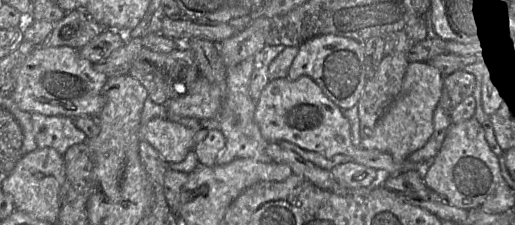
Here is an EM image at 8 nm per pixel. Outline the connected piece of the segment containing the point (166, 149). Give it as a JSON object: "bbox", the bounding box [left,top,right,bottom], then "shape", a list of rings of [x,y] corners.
{"bbox":[140,118,195,163],"shape":[[[153,118],[140,127],[141,140],[147,141],[167,163],[184,160],[194,147],[195,132],[168,118]]]}

